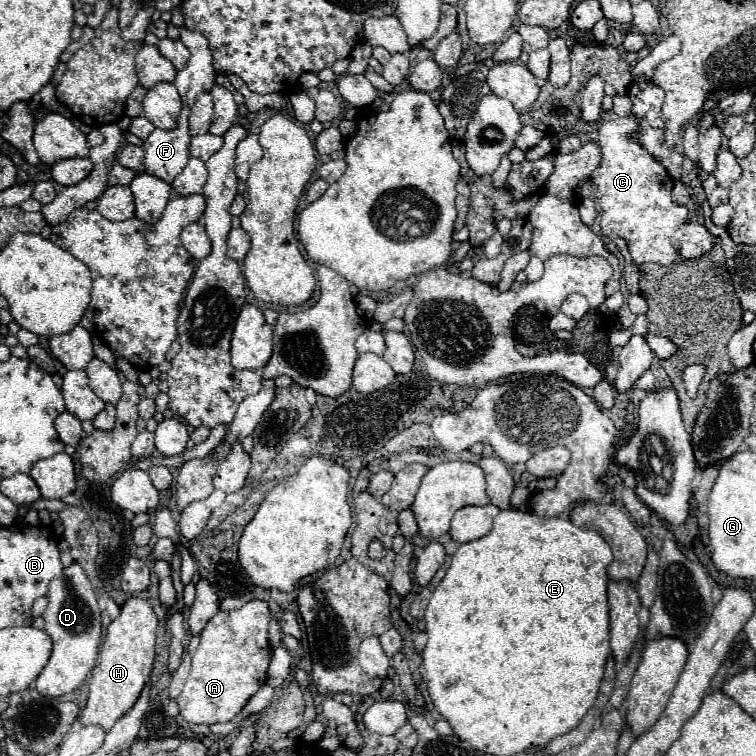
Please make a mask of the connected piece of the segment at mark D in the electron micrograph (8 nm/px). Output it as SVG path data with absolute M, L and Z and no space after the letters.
M77 562L67 566L63 570L63 576L51 580L47 598L49 606L43 618L45 632L53 640L53 652L49 656L47 666L37 676L35 686L43 696L61 696L73 692L95 666L97 646L101 642L101 614L97 608L97 598L91 588L91 582Z

